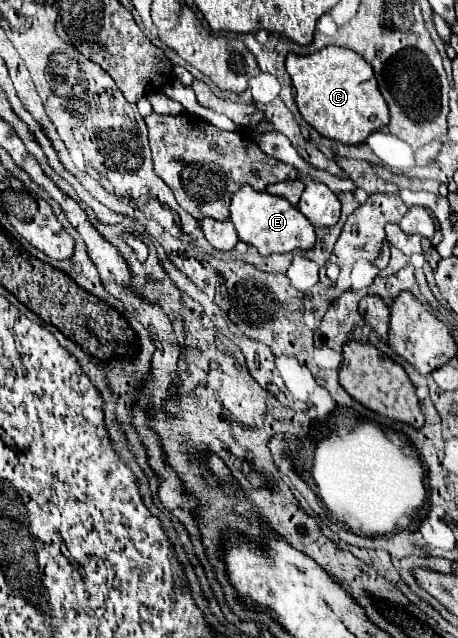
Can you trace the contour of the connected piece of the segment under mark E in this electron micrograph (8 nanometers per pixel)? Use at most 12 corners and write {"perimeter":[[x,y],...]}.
{"perimeter":[[243,185],[239,239],[261,255],[307,251],[315,229],[287,199]]}

